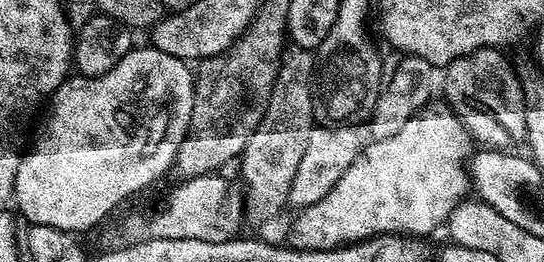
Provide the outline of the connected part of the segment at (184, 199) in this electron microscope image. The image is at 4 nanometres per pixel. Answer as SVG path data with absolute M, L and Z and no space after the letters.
M214 174L198 175L180 182L164 207L148 215L127 215L119 223L120 244L144 243L150 239L192 239L220 243L240 234L239 222L245 219L244 208L237 202L223 203L223 195L215 191Z

